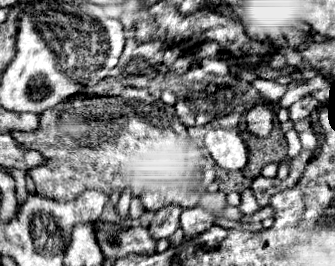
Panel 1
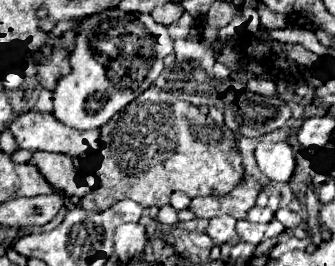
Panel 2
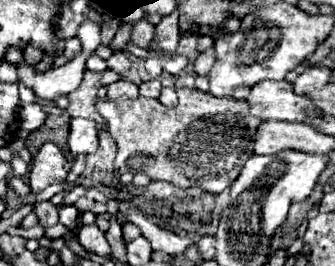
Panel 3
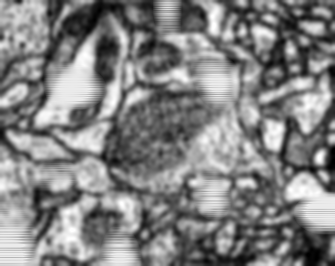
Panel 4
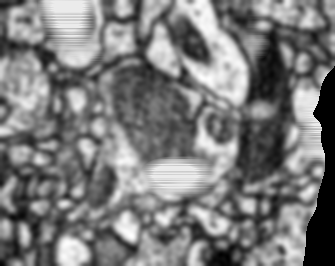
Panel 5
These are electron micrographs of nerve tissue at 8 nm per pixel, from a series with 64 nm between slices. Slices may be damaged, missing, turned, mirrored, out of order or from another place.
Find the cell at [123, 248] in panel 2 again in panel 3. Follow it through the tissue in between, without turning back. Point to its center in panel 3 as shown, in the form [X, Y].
[204, 60]

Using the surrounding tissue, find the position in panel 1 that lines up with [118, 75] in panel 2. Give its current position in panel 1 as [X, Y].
[64, 63]

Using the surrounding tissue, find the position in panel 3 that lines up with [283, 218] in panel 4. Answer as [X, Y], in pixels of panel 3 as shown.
[78, 51]

